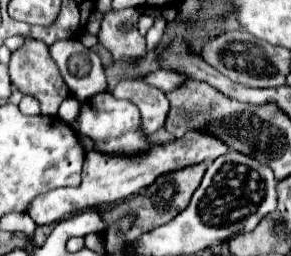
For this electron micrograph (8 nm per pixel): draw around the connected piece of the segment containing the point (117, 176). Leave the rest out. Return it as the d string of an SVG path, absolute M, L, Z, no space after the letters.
M189 131L185 137L175 139L173 143L157 145L149 153L141 157L121 157L121 155L103 155L97 151L89 151L83 163L83 179L79 187L61 187L53 189L53 193L45 193L29 205L27 215L37 223L37 225L53 225L61 219L67 219L75 213L81 213L85 209L103 205L103 203L115 203L115 201L125 201L127 197L139 193L141 189L149 187L157 177L179 171L183 167L191 167L197 163L211 163L219 155L227 153L227 147L213 135L201 133L201 131Z

